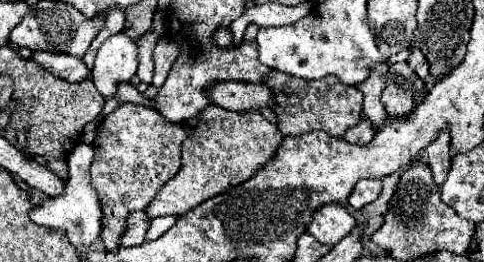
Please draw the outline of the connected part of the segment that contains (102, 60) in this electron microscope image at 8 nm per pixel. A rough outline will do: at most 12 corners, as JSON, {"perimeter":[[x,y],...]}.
{"perimeter":[[125,32],[97,52],[93,82],[107,98],[137,72],[137,46]]}

